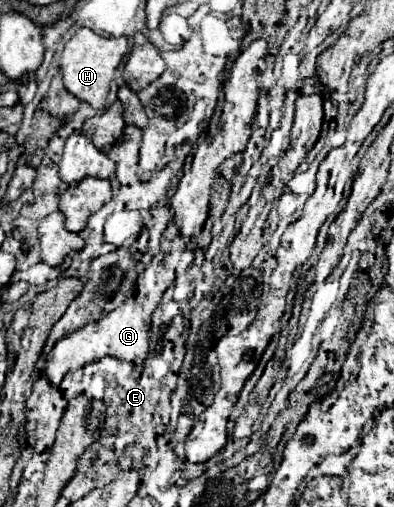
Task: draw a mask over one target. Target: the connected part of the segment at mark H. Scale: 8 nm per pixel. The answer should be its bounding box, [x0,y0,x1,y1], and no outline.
[59,28,127,110]

